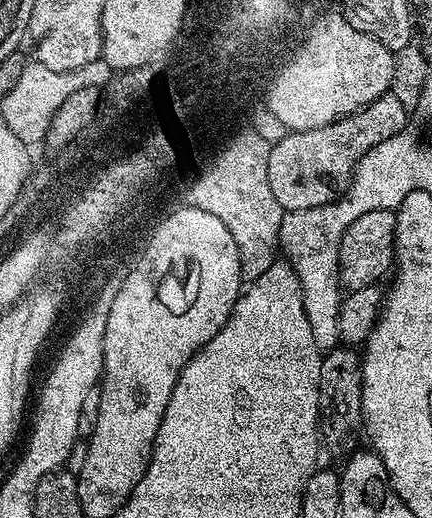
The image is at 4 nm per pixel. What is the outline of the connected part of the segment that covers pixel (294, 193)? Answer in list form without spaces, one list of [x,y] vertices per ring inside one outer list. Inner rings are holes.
[[[387,94],[376,98],[368,106],[364,106],[359,112],[352,113],[351,116],[340,118],[328,126],[320,126],[316,130],[307,132],[287,131],[280,142],[270,145],[268,154],[268,186],[272,186],[272,194],[276,194],[276,202],[287,212],[296,210],[312,210],[316,206],[333,204],[339,196],[345,192],[350,184],[350,179],[354,177],[354,167],[372,150],[372,146],[380,146],[388,138],[399,135],[406,124],[408,111],[400,104],[399,98],[393,94]]]

